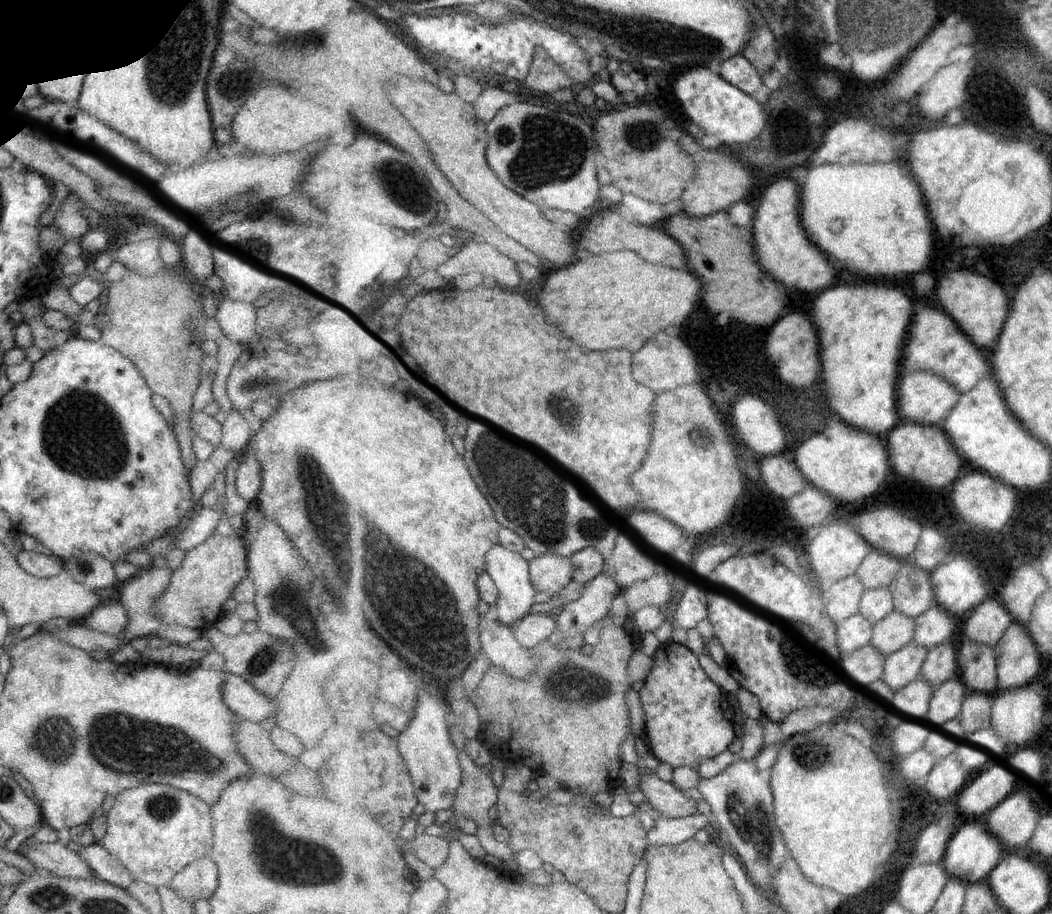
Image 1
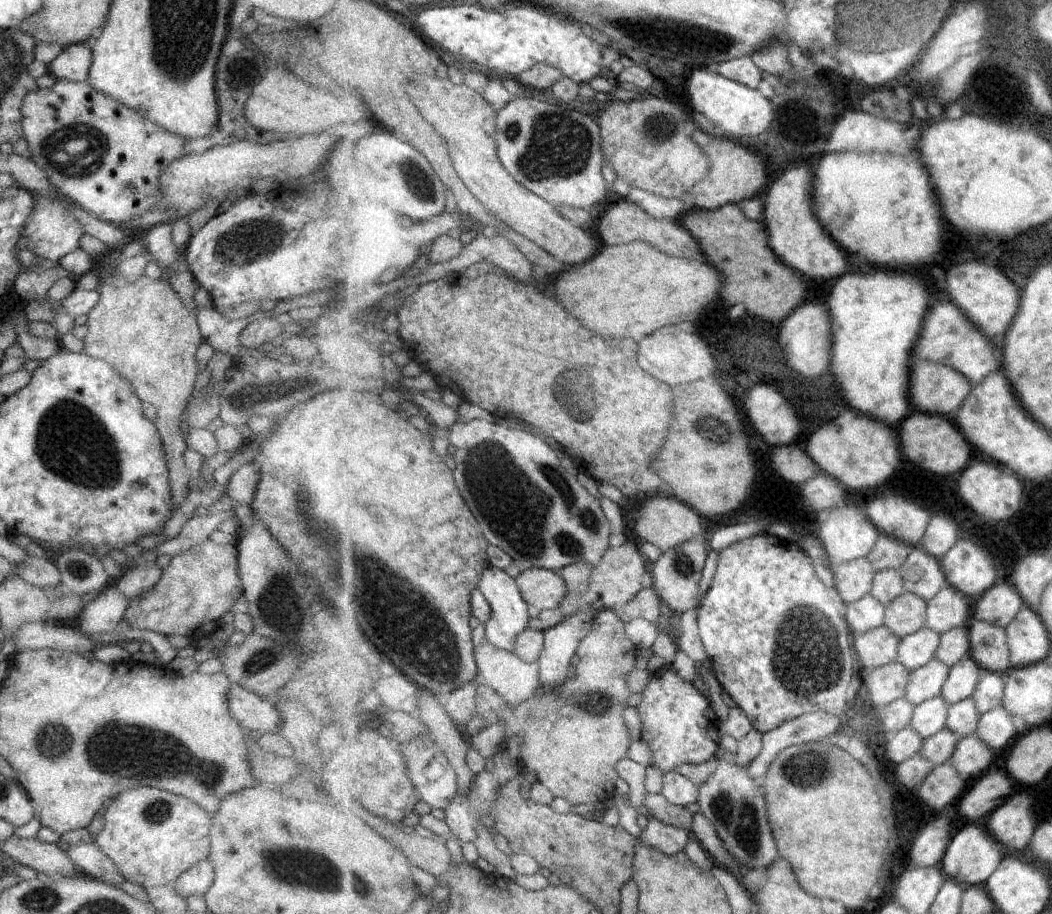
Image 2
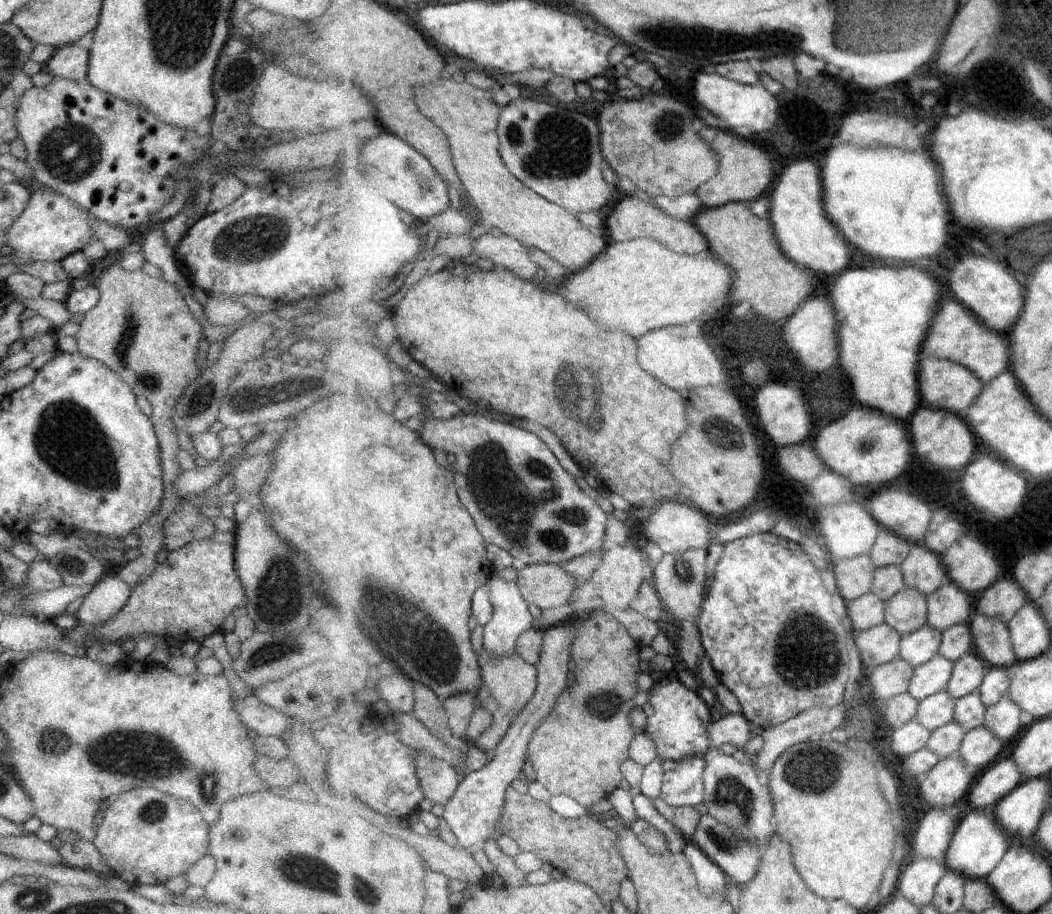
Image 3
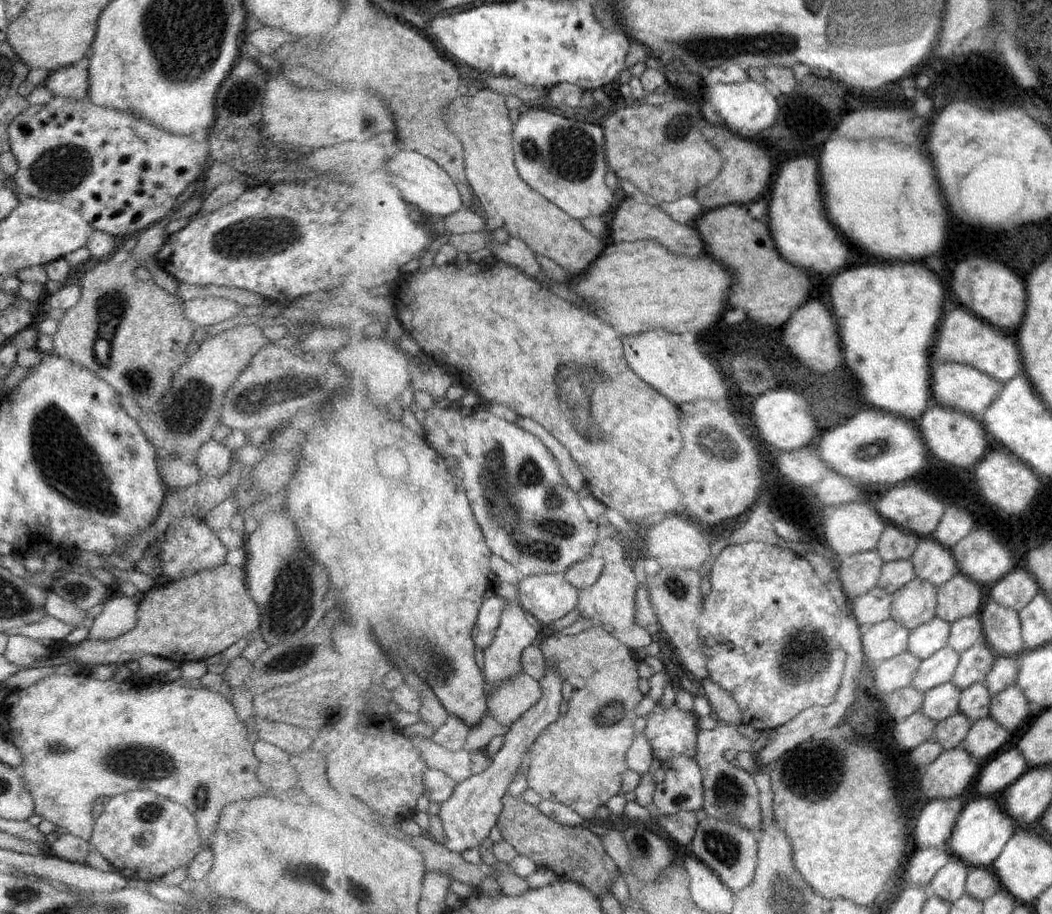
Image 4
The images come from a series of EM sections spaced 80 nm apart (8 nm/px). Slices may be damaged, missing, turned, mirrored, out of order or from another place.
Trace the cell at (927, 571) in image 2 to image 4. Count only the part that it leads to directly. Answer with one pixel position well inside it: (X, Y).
(934, 563)

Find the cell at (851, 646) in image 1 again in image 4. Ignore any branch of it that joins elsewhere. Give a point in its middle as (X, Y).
(873, 608)

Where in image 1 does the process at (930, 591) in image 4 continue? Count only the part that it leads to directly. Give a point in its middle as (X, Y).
(897, 632)

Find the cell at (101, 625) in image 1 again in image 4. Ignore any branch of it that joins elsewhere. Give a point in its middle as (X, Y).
(119, 615)

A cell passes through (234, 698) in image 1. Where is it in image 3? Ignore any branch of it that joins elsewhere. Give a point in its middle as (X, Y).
(267, 721)

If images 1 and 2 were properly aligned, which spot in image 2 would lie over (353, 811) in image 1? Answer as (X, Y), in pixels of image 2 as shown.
(350, 816)

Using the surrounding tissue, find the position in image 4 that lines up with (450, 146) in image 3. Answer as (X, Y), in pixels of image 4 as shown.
(460, 154)

